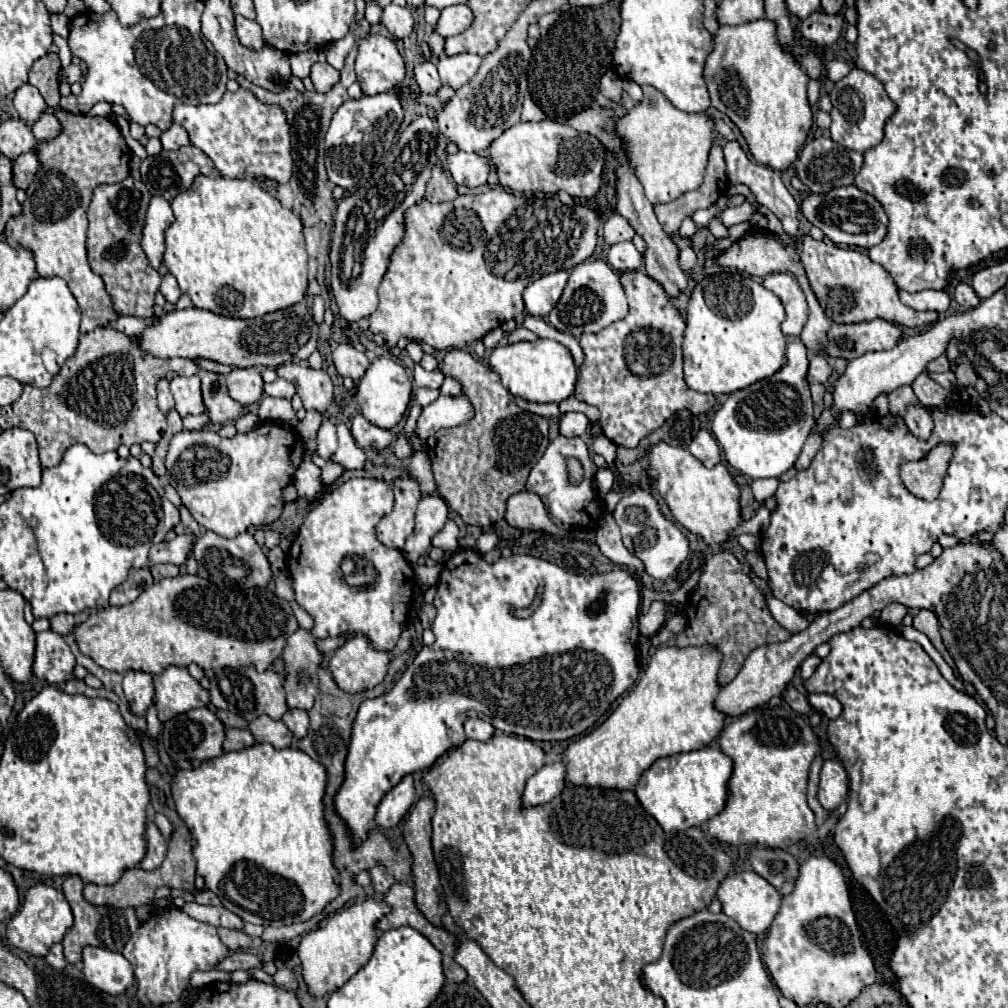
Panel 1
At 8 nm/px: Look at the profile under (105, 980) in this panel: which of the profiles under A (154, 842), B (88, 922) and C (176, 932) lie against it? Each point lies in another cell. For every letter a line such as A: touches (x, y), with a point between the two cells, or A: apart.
A: apart
B: touches (96, 946)
C: touches (131, 966)

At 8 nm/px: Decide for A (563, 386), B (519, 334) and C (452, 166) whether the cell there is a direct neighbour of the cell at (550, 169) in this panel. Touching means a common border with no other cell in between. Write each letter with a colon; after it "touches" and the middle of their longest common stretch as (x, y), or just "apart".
A: apart
B: apart
C: touches (488, 162)

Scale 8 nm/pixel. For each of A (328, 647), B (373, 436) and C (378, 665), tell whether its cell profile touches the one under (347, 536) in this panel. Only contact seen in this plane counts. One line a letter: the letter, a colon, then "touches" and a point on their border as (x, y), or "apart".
A: touches (332, 637)
B: apart
C: touches (368, 641)

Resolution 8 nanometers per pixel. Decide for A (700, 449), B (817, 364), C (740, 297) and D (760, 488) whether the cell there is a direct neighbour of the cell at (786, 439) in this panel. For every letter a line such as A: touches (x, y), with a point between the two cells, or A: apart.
A: touches (717, 442)
B: touches (807, 371)
C: touches (767, 377)
D: touches (764, 478)

